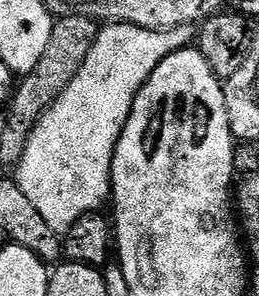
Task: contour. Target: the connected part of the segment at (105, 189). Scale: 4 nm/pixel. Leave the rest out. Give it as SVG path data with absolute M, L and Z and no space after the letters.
M123 32L127 34L94 35L94 42L85 56L80 70L72 82L60 92L58 98L31 130L23 154L17 158L17 181L21 192L41 216L41 220L56 232L66 232L86 214L102 211L108 201L111 186L111 157L115 154L115 142L133 106L137 92L149 80L149 76L173 52L184 49L179 32Z

